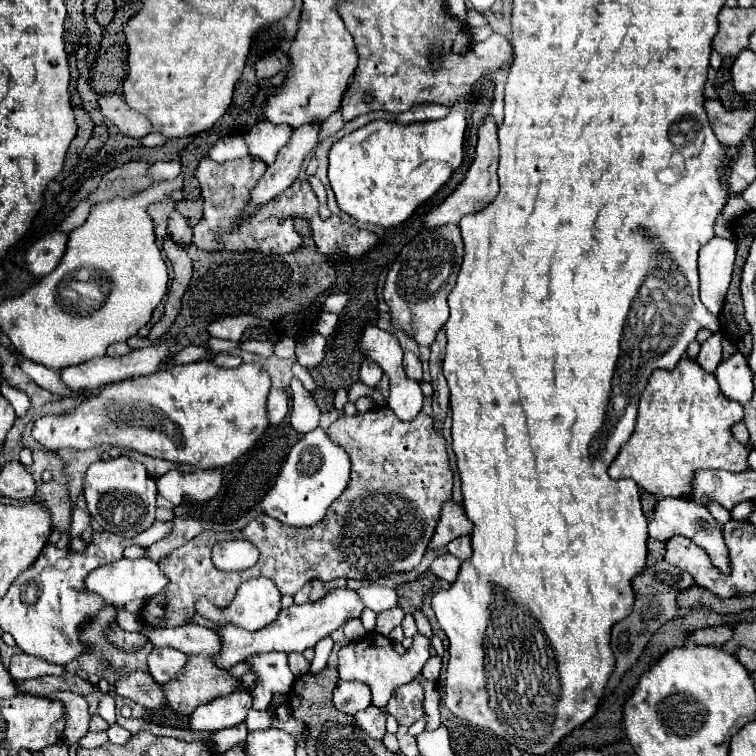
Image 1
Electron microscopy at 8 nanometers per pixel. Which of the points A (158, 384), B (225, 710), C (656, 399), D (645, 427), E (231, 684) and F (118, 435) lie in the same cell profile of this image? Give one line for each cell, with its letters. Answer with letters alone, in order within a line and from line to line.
A F
B
C D
E

